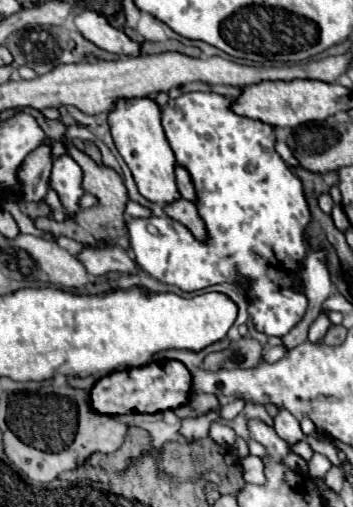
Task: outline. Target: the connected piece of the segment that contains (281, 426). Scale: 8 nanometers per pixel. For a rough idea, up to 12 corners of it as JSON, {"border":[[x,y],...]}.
{"border":[[281,410],[273,424],[287,444],[305,440],[299,422]]}

